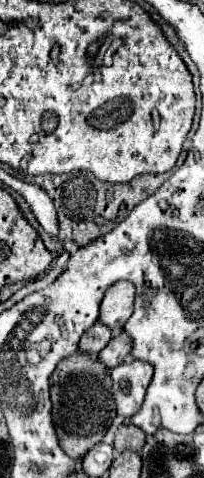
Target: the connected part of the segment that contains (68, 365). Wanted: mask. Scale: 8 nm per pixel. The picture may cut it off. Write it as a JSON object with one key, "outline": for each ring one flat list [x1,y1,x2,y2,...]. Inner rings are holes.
{"outline":[[73,353,63,359,51,375,51,401,53,401,53,423,63,451,69,457,85,455,93,445,97,445,109,423,115,417,115,403,111,397,111,377,105,365,97,357,85,353]]}

